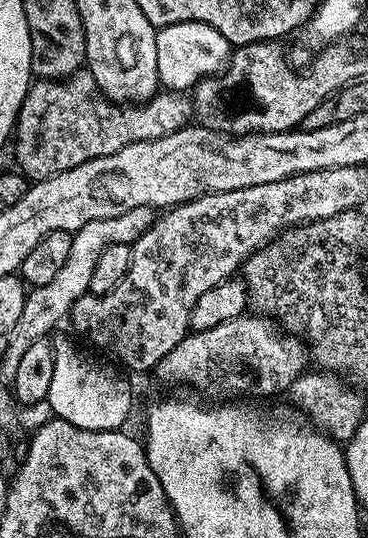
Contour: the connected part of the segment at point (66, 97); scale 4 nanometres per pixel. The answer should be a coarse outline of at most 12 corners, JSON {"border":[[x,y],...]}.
{"border":[[89,71],[38,79],[18,112],[31,182],[103,152]]}

